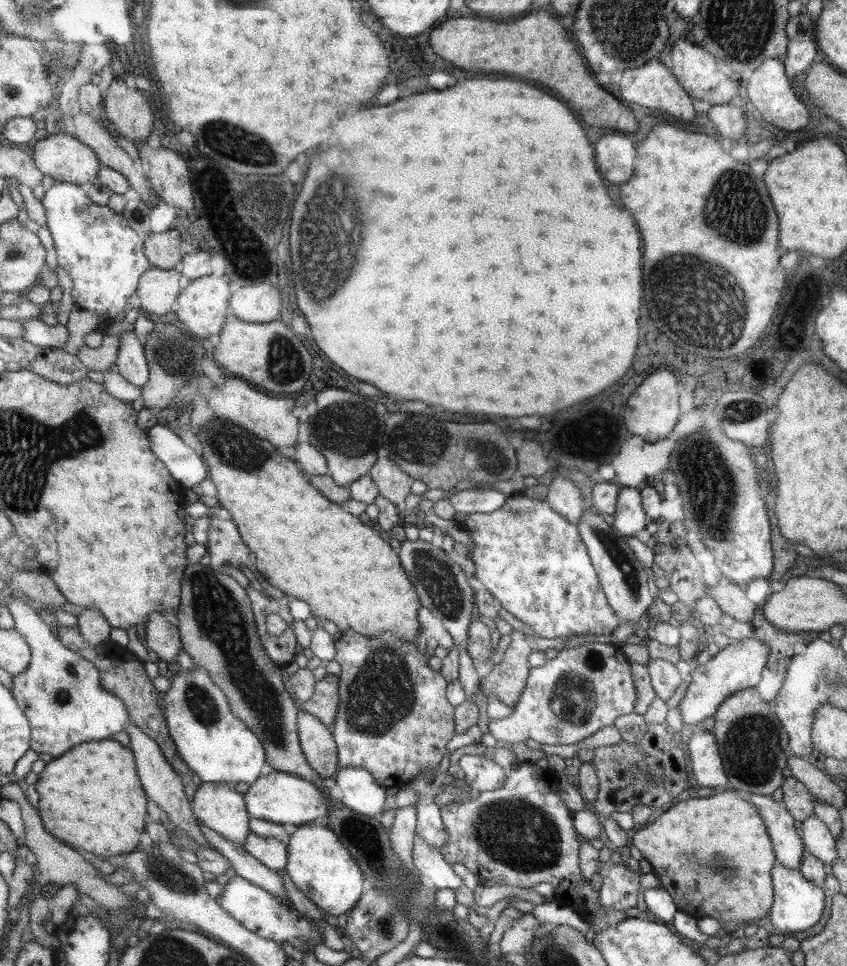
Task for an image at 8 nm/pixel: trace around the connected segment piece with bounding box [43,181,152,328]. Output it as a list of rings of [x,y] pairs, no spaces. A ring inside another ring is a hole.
[[[56,182],[46,192],[43,202],[49,216],[48,225],[55,239],[55,247],[59,256],[59,266],[67,271],[74,282],[73,294],[78,308],[84,308],[90,312],[96,312],[103,321],[98,328],[106,328],[108,325],[119,321],[118,316],[124,312],[124,306],[139,288],[140,277],[152,268],[150,260],[145,255],[145,244],[139,234],[130,228],[123,213],[112,210],[110,205],[100,206],[96,204],[87,187],[73,184],[72,182]]]

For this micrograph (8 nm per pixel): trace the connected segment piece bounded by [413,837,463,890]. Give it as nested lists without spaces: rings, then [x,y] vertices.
[[[415,838],[413,841],[413,864],[424,881],[432,882],[436,889],[457,889],[463,882],[455,874],[453,866],[446,863],[442,853],[426,844],[424,838]]]

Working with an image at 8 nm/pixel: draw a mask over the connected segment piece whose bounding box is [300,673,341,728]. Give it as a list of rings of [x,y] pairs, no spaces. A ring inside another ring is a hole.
[[[327,673],[320,681],[316,682],[310,700],[302,702],[300,708],[307,714],[314,715],[328,728],[335,725],[340,706],[339,678]]]

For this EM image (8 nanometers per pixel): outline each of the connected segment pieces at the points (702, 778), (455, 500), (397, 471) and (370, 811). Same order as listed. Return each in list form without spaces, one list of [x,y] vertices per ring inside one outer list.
[[[703,727],[697,728],[692,738],[685,743],[692,758],[693,777],[699,786],[706,788],[725,786],[727,776],[712,732]]]
[[[474,488],[462,490],[454,495],[450,494],[448,499],[456,512],[468,515],[494,512],[504,504],[506,498],[504,493],[495,489],[486,489],[483,492],[479,492]]]
[[[380,457],[371,468],[369,475],[377,484],[379,494],[388,498],[395,505],[402,504],[406,496],[410,494],[413,478],[388,457]]]
[[[339,768],[334,779],[342,790],[342,802],[353,811],[374,818],[387,807],[386,789],[366,769]]]

